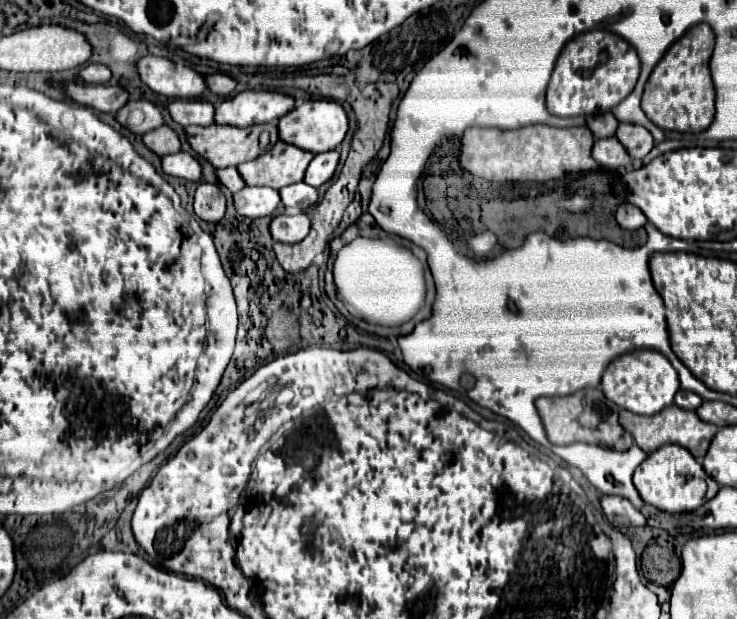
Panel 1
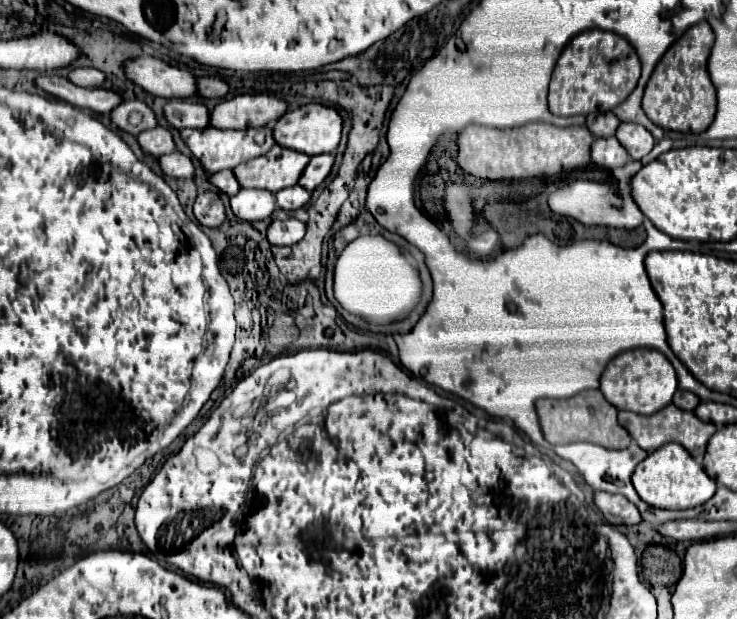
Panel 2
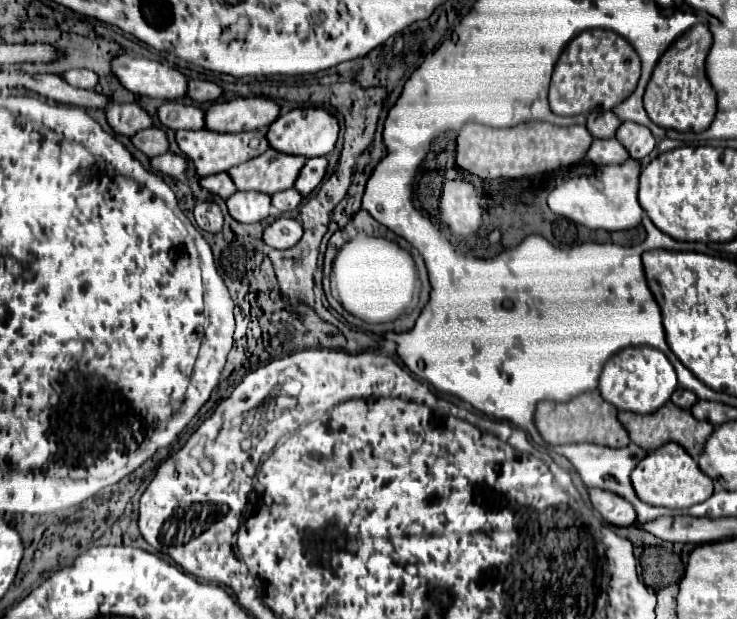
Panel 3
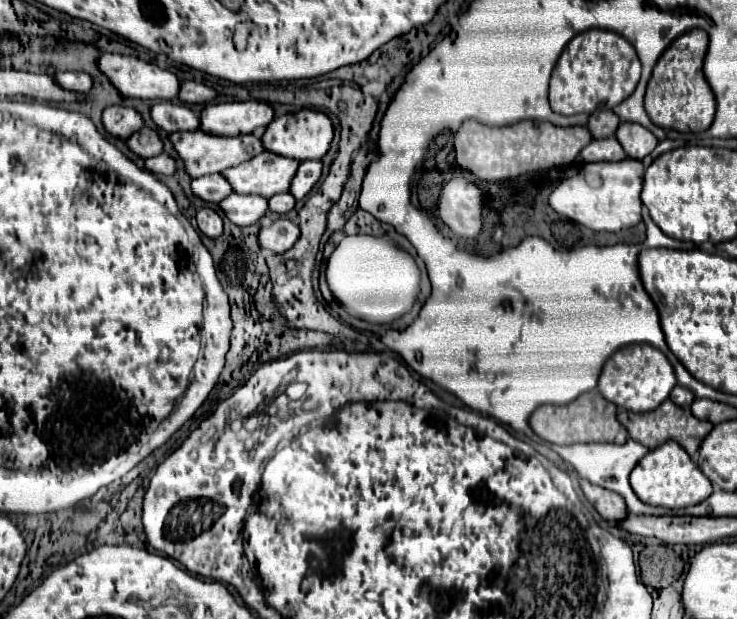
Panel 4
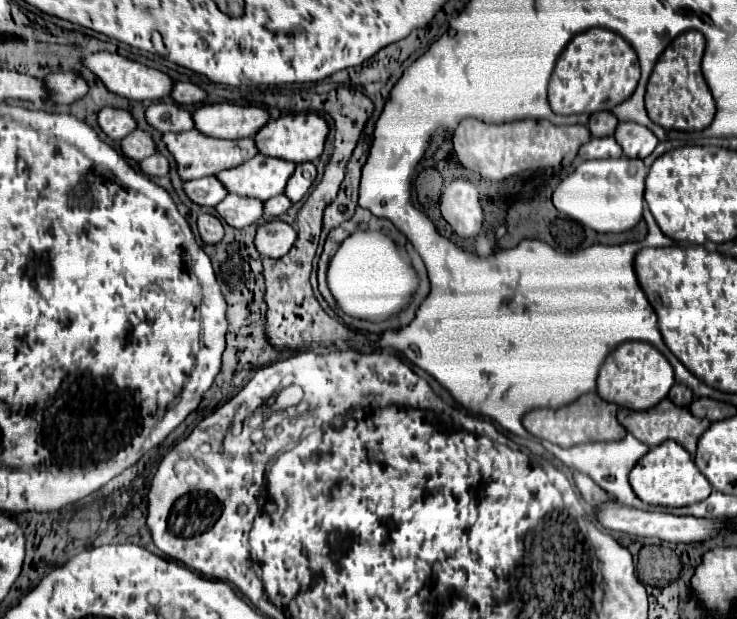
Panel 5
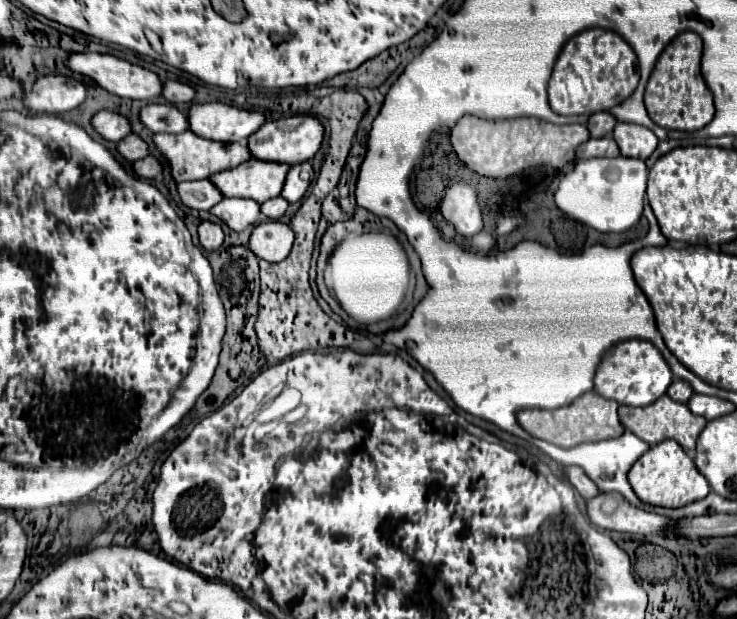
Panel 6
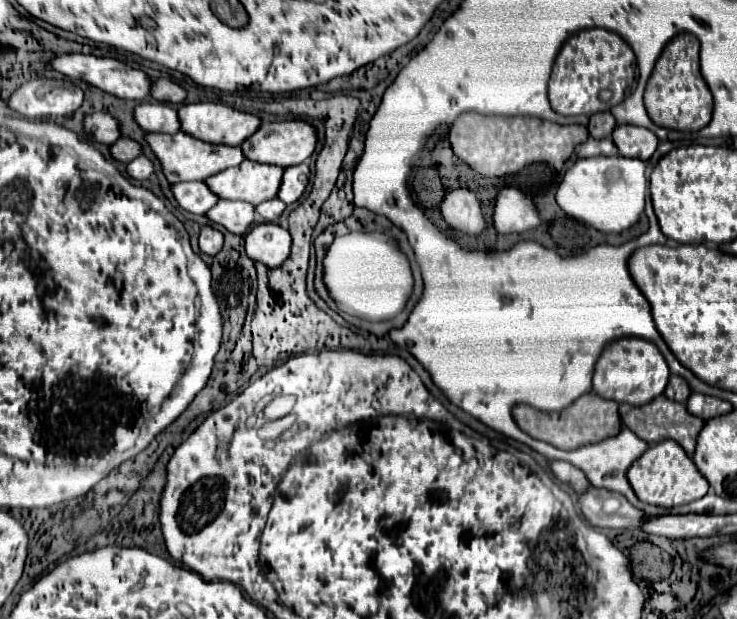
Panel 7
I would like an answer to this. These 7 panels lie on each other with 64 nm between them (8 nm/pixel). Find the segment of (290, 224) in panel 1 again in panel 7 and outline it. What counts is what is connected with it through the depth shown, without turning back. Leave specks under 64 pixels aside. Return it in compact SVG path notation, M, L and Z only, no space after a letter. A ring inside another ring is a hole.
M272 222L256 224L244 238L248 258L268 268L278 268L288 258L290 242L290 232Z

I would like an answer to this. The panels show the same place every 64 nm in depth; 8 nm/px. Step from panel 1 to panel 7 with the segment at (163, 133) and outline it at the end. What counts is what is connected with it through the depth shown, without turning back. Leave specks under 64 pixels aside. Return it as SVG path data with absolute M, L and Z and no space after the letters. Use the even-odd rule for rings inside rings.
M118 138L118 142L114 142L110 146L110 156L114 160L118 160L118 162L124 162L124 164L132 162L140 154L142 154L140 144L134 142L134 140L130 140L130 138Z

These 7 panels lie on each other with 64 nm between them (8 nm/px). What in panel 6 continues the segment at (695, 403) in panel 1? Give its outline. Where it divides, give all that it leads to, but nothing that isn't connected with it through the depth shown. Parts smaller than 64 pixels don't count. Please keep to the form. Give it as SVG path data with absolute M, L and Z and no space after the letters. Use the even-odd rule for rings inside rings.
M674 380L670 386L668 386L668 392L666 392L670 398L674 398L674 402L682 402L682 404L686 404L688 400L690 400L690 396L692 396L692 388L686 384L686 382L682 382L682 380Z

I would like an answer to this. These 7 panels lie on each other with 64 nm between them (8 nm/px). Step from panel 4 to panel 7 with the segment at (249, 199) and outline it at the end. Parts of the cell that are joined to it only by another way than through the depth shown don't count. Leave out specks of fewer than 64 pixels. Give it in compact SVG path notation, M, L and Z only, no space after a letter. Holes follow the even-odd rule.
M220 200L214 208L206 212L206 216L214 222L224 226L232 234L244 234L254 224L254 206L248 202L238 200Z

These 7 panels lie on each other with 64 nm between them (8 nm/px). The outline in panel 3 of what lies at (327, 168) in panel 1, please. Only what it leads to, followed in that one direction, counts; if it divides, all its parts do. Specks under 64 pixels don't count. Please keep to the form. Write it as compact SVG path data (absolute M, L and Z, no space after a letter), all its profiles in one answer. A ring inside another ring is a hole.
M310 158L304 168L300 170L300 178L296 180L294 188L302 194L302 196L308 196L318 184L320 180L324 178L324 172L326 172L326 158Z

